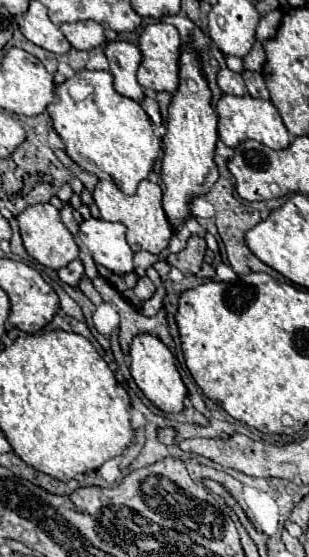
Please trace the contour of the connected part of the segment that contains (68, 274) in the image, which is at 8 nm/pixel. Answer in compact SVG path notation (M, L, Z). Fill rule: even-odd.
M74 260L74 262L70 262L68 266L64 266L64 268L58 270L60 280L66 282L66 284L70 284L70 286L76 286L78 280L82 278L82 274L84 274L84 266L82 266L80 260Z

